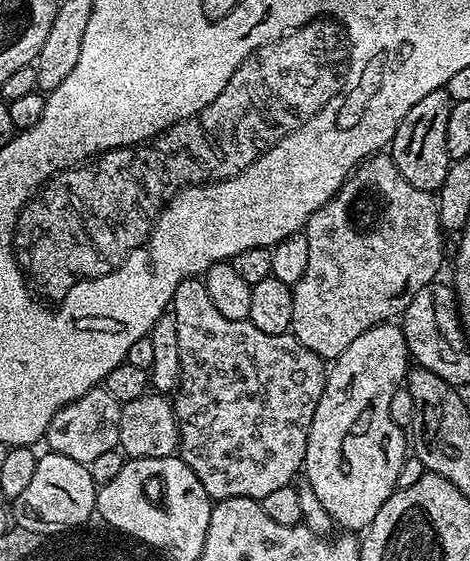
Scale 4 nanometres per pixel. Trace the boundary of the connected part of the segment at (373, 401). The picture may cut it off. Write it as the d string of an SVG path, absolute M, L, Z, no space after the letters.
M389 321L381 322L379 326L368 328L368 332L360 332L360 336L356 336L356 340L352 340L352 344L348 344L348 348L344 348L344 352L340 352L340 356L333 359L332 365L329 367L326 376L326 387L320 396L320 404L316 404L316 412L312 416L312 424L308 432L308 448L306 449L306 461L304 463L304 482L305 485L312 488L312 492L316 492L320 504L324 504L324 508L328 508L328 516L332 516L334 523L341 527L343 531L365 531L366 527L372 524L376 512L380 512L380 508L384 508L384 500L388 500L388 496L392 496L395 492L401 466L408 457L408 438L407 435L406 438L402 435L405 434L403 427L398 426L396 420L392 420L390 409L392 408L392 396L400 388L400 383L405 379L411 362L412 359L406 347L401 325Z

